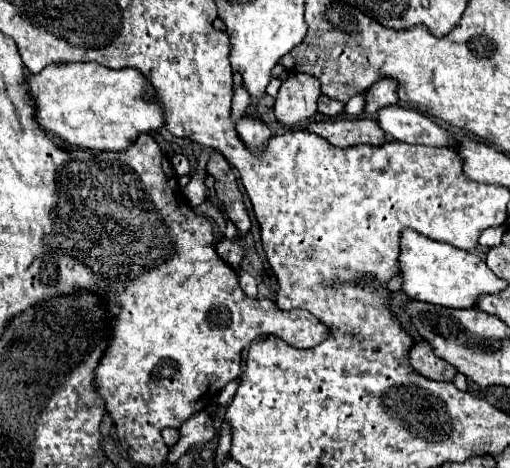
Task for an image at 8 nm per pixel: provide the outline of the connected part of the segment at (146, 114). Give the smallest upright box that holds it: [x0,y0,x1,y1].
[26,62,164,150]

